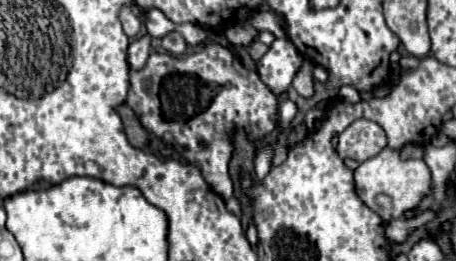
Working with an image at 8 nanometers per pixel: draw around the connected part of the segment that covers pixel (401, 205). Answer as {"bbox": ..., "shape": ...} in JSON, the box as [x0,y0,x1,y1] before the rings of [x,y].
{"bbox":[355,146,431,222],"shape":[[[387,146],[377,156],[359,164],[359,168],[355,170],[355,188],[359,198],[385,222],[389,222],[395,218],[403,218],[407,210],[417,208],[419,202],[427,194],[431,194],[431,170],[423,160],[403,160],[399,156],[399,150]]]}

